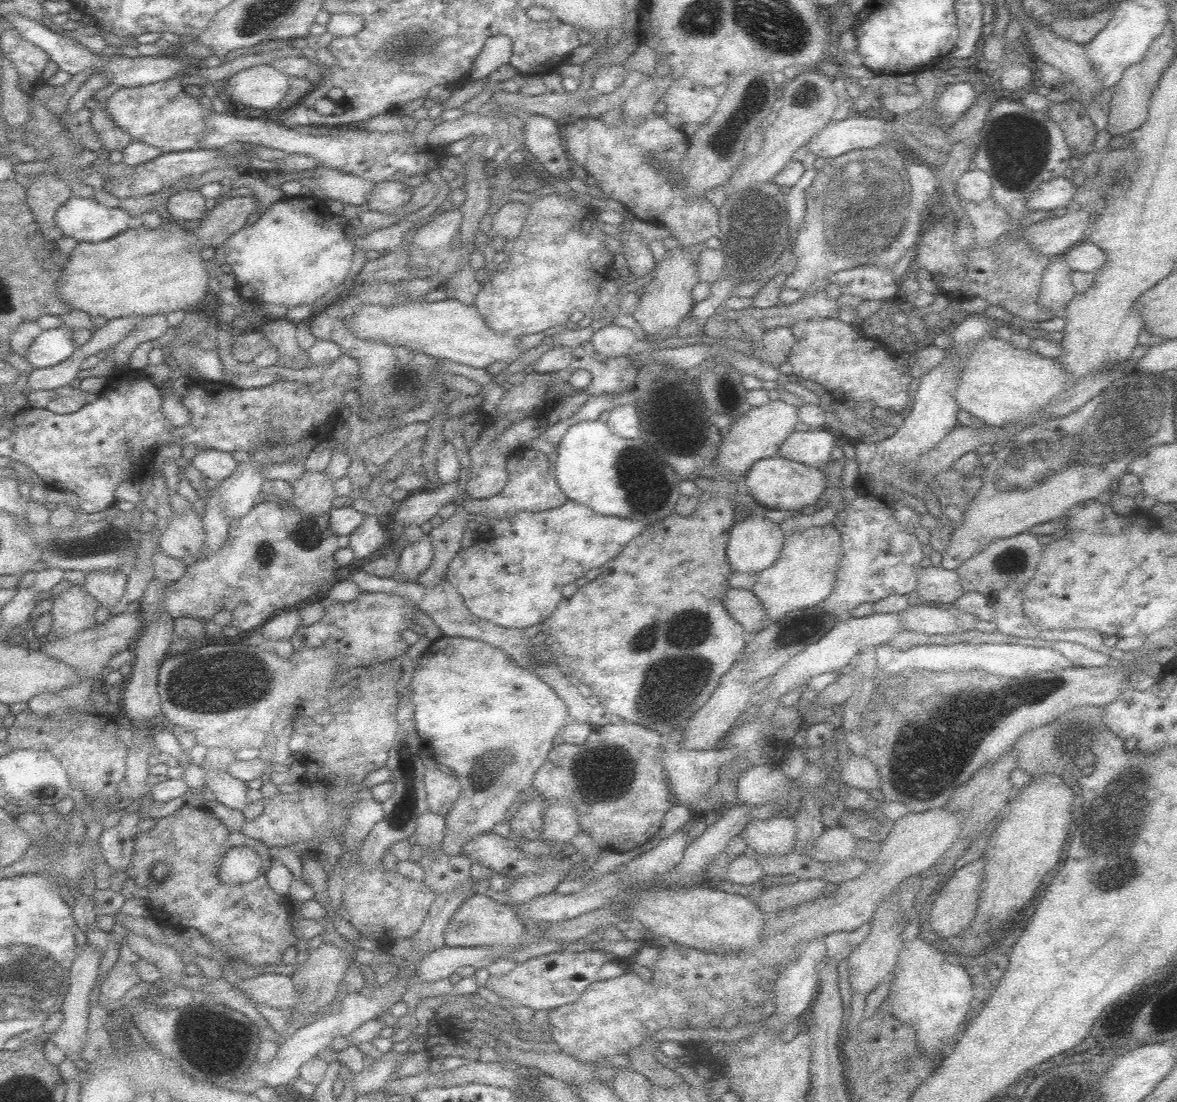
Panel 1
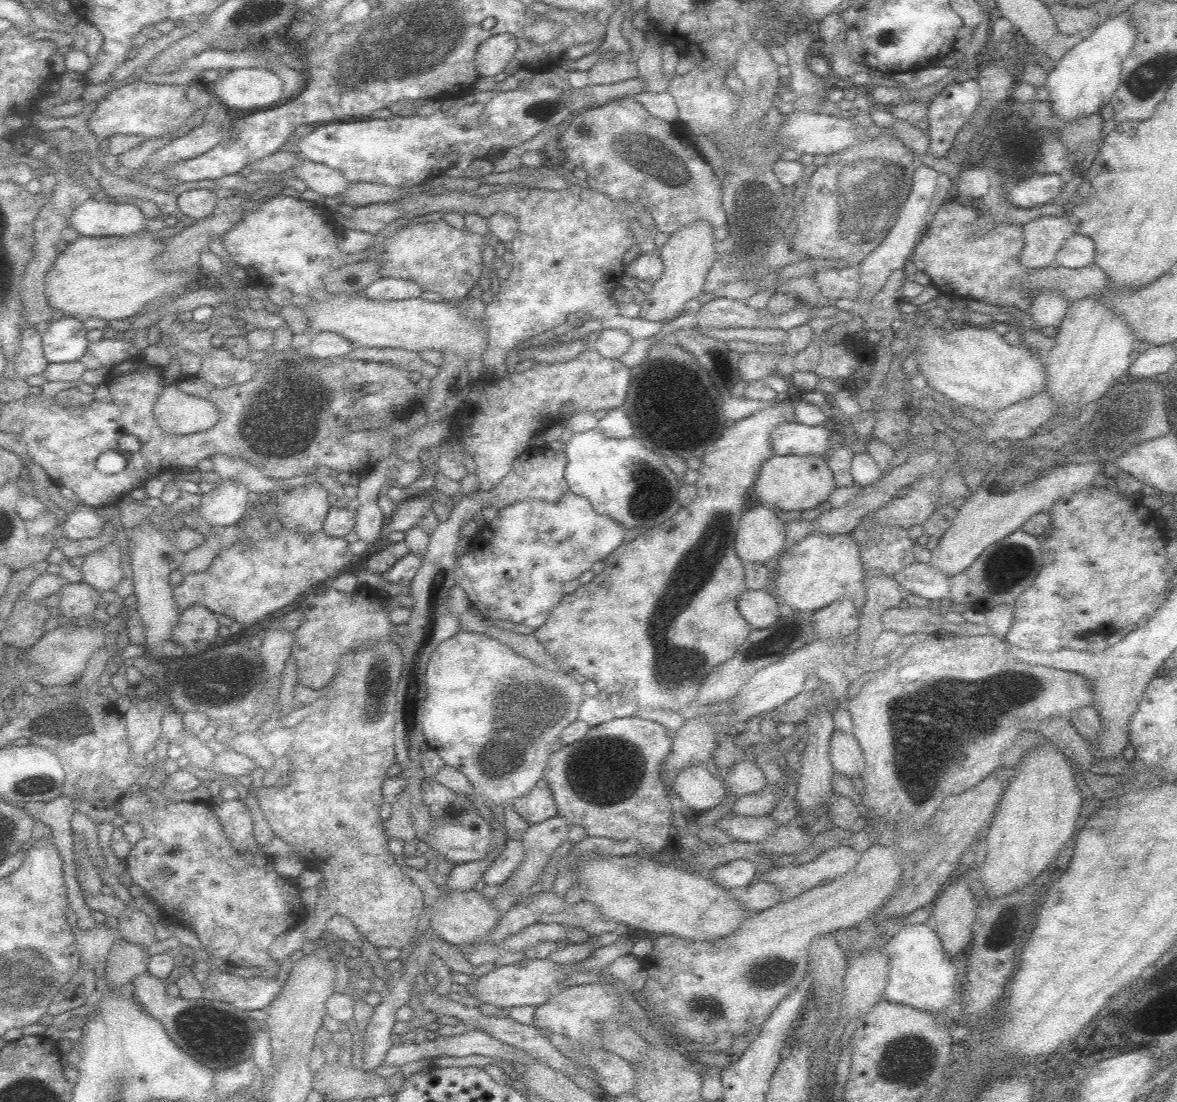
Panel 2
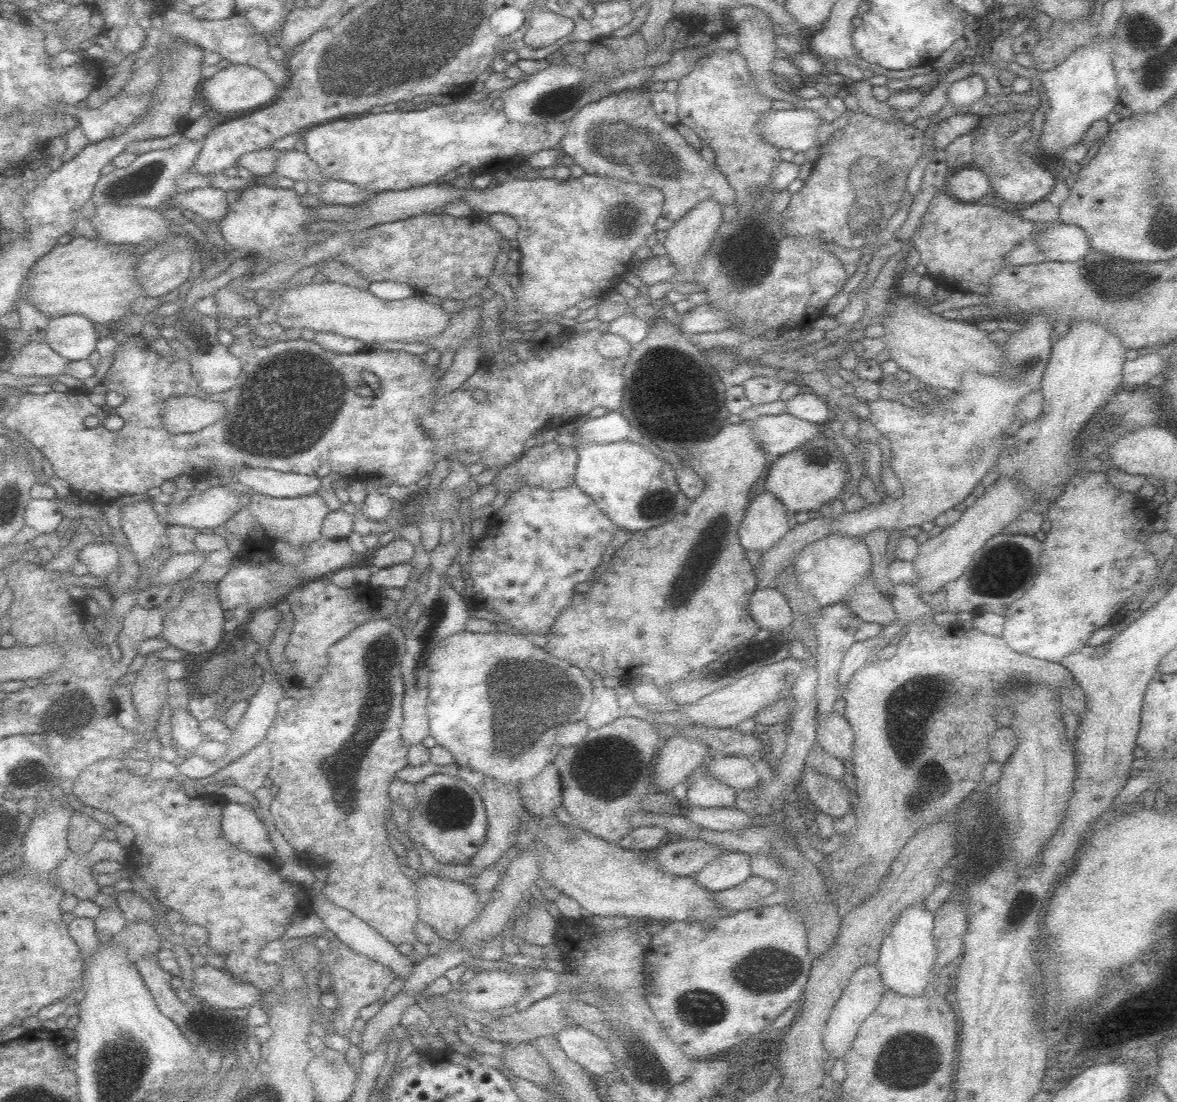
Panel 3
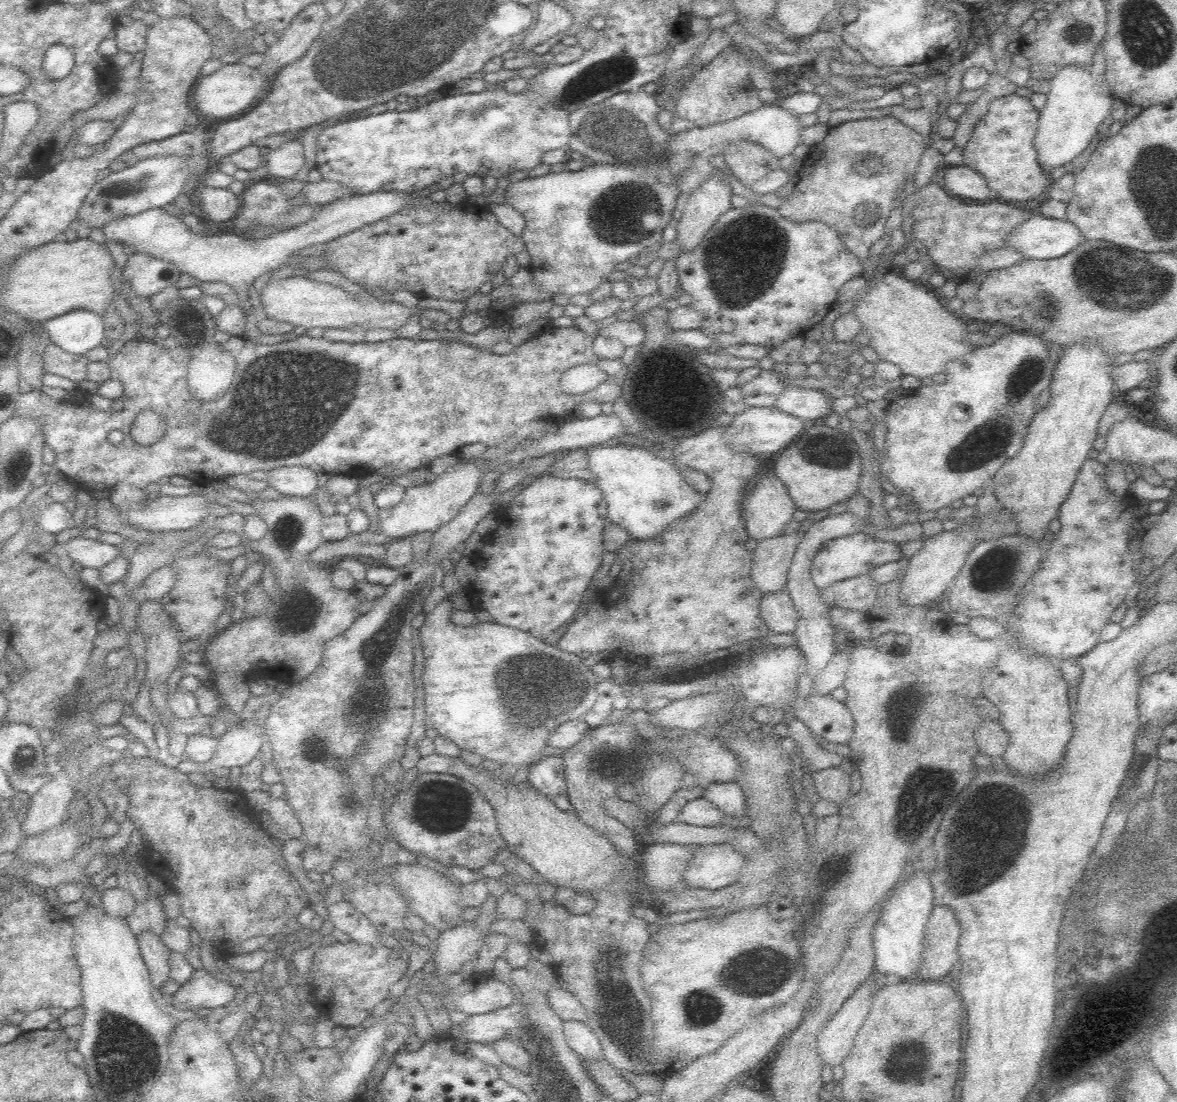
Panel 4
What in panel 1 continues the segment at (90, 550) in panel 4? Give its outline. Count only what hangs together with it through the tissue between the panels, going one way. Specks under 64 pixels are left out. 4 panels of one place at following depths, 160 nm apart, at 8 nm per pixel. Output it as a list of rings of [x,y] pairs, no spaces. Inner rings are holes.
[[[124,569],[87,572],[84,589],[111,613],[126,592],[127,576],[128,571]]]

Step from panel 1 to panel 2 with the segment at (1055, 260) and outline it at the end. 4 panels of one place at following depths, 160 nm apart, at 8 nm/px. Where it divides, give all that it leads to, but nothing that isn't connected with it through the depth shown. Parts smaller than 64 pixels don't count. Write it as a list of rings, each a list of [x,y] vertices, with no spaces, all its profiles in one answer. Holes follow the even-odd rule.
[[[1048,290],[1034,298],[1029,312],[1038,331],[1049,332],[1061,326],[1070,306],[1062,293]]]

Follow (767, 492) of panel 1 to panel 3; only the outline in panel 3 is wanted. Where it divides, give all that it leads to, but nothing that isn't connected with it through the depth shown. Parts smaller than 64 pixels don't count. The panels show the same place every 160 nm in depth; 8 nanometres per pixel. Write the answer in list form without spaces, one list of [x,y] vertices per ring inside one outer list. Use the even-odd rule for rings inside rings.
[[[821,434],[812,442],[806,442],[804,446],[776,458],[776,462],[770,465],[770,470],[764,475],[764,485],[766,491],[772,492],[784,503],[784,508],[789,513],[824,511],[830,500],[839,498],[842,494],[846,482],[851,478],[848,469],[836,442]]]

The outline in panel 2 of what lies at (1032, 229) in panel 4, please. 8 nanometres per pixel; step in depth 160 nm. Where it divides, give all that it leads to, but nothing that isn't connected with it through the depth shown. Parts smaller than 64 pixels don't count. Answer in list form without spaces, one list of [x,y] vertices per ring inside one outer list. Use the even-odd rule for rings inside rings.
[[[1074,233],[1064,240],[1055,258],[1055,265],[1077,269],[1093,263],[1095,242],[1083,234]]]

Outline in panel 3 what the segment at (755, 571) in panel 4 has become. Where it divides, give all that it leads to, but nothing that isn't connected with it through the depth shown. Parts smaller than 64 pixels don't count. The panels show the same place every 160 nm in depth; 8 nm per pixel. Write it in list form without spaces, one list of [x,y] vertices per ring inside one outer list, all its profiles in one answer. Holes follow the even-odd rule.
[[[841,513],[834,518],[814,518],[803,524],[797,524],[774,546],[761,553],[759,587],[779,587],[776,579],[778,572],[792,565],[792,556],[796,556],[798,550],[832,533],[833,524],[840,515]]]

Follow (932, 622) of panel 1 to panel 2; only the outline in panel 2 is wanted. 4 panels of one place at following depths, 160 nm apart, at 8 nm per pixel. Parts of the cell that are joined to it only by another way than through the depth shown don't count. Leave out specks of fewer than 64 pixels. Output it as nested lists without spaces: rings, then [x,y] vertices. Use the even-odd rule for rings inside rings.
[[[900,607],[887,608],[882,613],[881,621],[884,622],[886,630],[894,630],[900,634],[910,634],[910,632],[918,632],[924,628],[924,624],[928,622],[930,610],[924,608],[916,608],[914,610],[900,610]]]

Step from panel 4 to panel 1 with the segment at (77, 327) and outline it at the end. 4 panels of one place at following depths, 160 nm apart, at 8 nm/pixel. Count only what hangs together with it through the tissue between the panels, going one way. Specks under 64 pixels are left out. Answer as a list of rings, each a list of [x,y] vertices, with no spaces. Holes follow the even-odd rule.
[[[63,326],[43,330],[30,346],[26,360],[36,368],[49,368],[66,360],[74,353],[72,329]]]

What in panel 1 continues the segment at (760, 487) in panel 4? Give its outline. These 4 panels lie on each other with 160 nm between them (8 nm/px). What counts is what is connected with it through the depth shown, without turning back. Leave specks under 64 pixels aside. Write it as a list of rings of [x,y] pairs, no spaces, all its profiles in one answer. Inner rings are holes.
[[[760,513],[751,514],[740,522],[734,523],[729,532],[726,557],[730,570],[740,573],[756,574],[774,564],[780,556],[784,531],[780,530],[779,523],[771,522]]]

